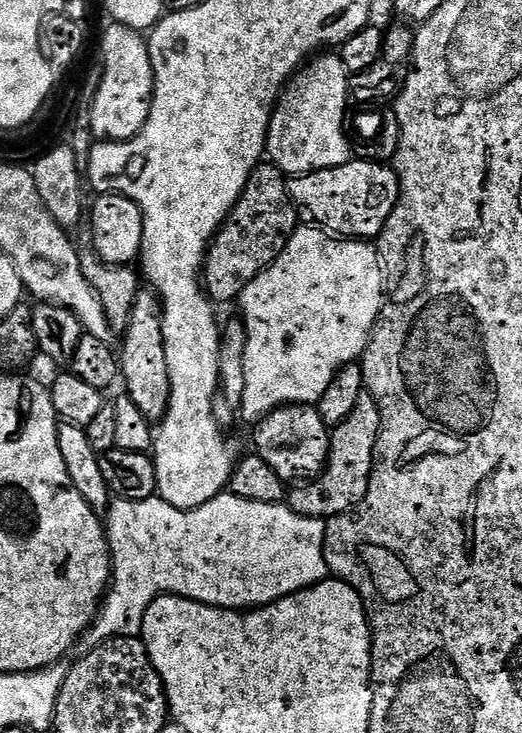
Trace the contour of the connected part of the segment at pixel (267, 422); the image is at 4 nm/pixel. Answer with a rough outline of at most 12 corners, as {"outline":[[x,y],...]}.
{"outline":[[287,404],[259,421],[256,448],[285,482],[328,465],[319,407]]}

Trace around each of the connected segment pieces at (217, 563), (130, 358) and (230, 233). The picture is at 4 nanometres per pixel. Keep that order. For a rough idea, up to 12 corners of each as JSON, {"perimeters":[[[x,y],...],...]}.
{"perimeters":[[[228,490],[113,499],[82,644],[159,596],[251,610],[330,576],[325,521]],[[141,287],[119,353],[126,394],[153,422],[170,406],[164,303]],[[261,163],[216,233],[202,283],[241,294],[298,227],[289,177]]]}

